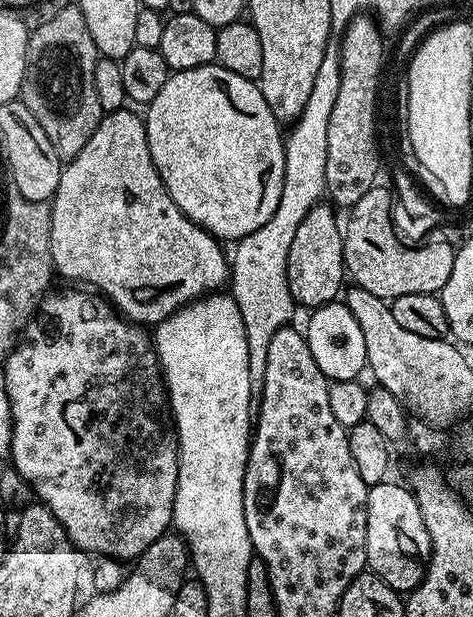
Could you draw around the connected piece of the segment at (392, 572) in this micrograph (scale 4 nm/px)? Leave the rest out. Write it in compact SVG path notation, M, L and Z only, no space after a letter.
M381 481L379 485L369 486L366 491L366 564L369 572L384 584L406 595L421 583L426 574L430 536L413 492L405 484L393 485L392 481Z

